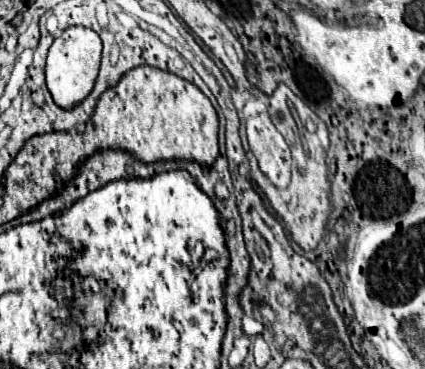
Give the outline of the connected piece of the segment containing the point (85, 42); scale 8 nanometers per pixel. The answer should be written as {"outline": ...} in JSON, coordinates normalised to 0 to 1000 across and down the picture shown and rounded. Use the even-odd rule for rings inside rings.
{"outline":[[[160,73],[136,106],[127,106],[113,138],[108,230],[136,290],[169,295],[212,257],[235,192],[235,149],[240,149],[240,111],[216,79]]]}

